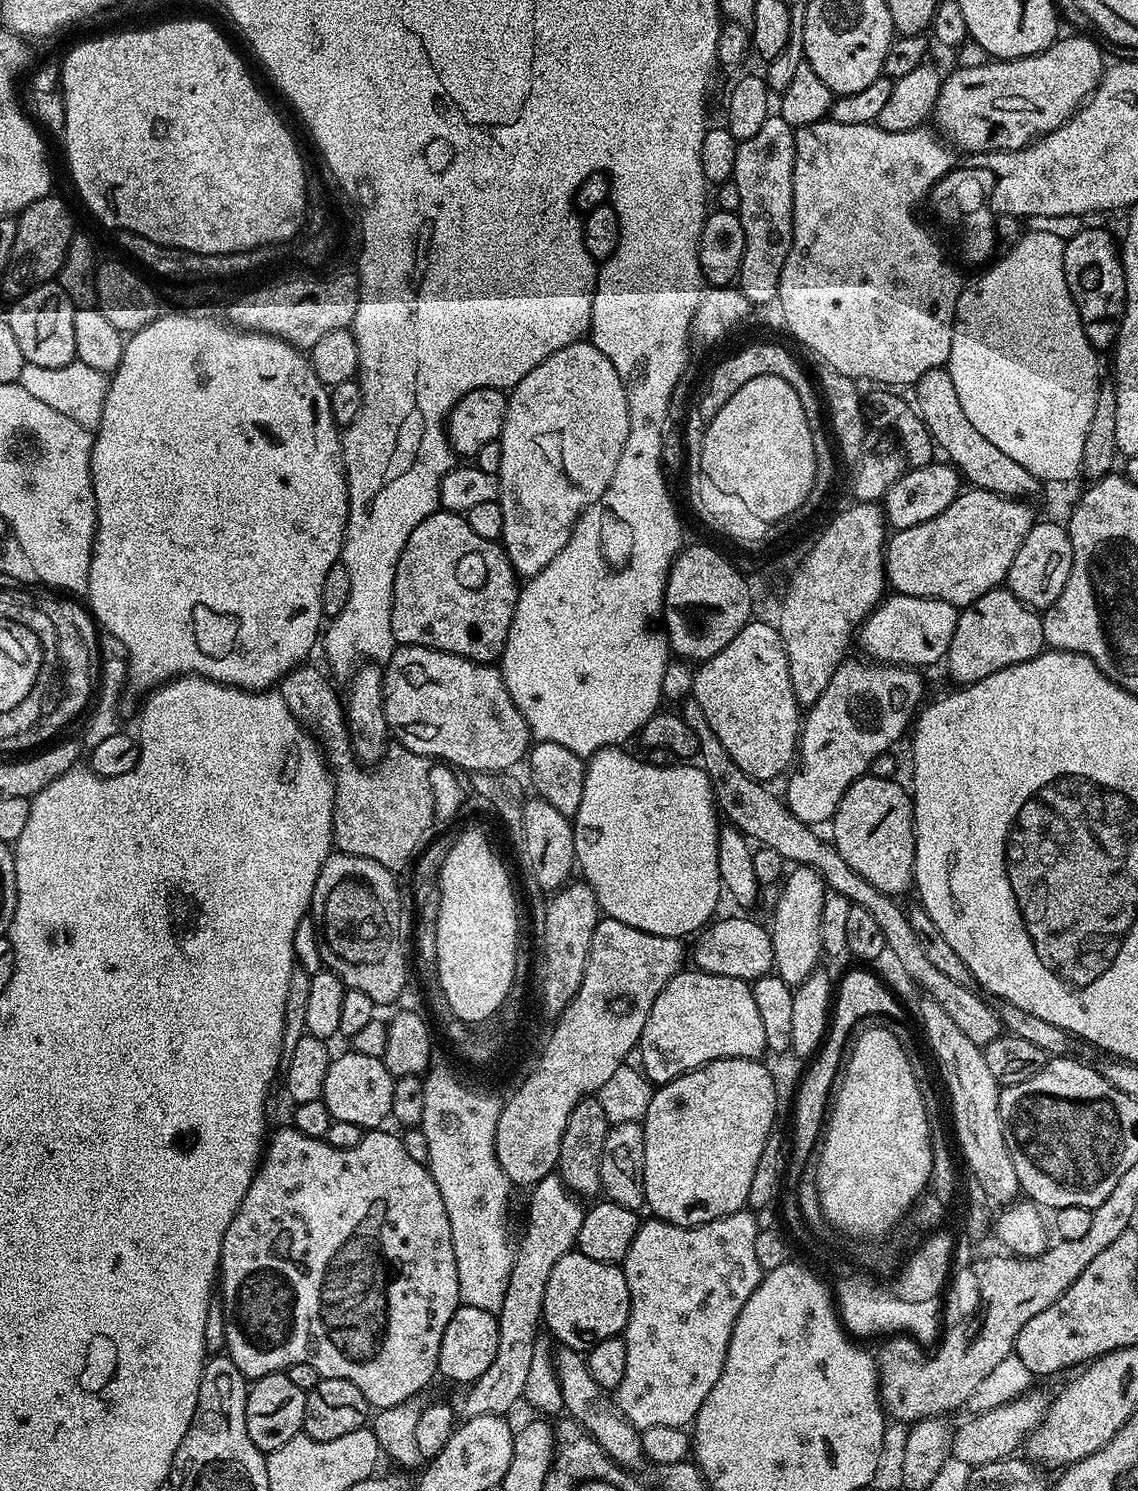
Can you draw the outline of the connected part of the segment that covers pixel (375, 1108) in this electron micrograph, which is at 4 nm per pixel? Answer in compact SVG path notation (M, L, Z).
M345 1050L340 1057L333 1059L326 1070L326 1086L323 1102L330 1110L333 1120L354 1122L354 1126L365 1130L376 1130L384 1119L392 1115L391 1099L394 1096L396 1080L386 1070L383 1059L370 1054L358 1054Z

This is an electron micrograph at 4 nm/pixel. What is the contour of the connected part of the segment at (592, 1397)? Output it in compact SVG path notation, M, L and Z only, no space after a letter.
M561 1347L560 1353L555 1353L554 1363L557 1380L562 1392L563 1411L575 1420L589 1436L594 1437L598 1446L606 1450L606 1454L618 1466L636 1466L642 1460L644 1451L640 1445L640 1432L611 1403L603 1404L596 1400L602 1396L602 1389L590 1378L585 1357L575 1348Z

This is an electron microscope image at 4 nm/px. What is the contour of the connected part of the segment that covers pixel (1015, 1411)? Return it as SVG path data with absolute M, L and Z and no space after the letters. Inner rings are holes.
M1029 1390L1017 1400L998 1406L994 1410L986 1410L979 1414L969 1415L965 1424L955 1426L951 1433L951 1459L956 1459L960 1464L975 1466L994 1462L995 1460L1007 1460L1013 1455L1015 1448L1019 1449L1032 1431L1040 1425L1040 1420L1048 1410L1049 1397L1043 1396L1037 1390Z

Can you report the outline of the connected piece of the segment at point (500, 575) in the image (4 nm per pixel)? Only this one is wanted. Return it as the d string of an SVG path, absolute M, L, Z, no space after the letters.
M438 510L434 514L430 514L430 518L426 518L426 522L421 522L414 530L414 534L410 534L410 538L406 538L406 546L402 546L402 554L398 558L398 566L394 574L392 633L397 645L400 646L413 644L414 646L422 646L423 648L437 648L440 652L449 652L455 656L473 660L475 664L492 664L499 661L500 657L504 654L506 638L512 625L516 603L520 597L520 589L521 585L518 583L516 571L512 569L510 558L497 541L478 538L478 534L474 534L474 530L470 530L467 519L463 515Z

